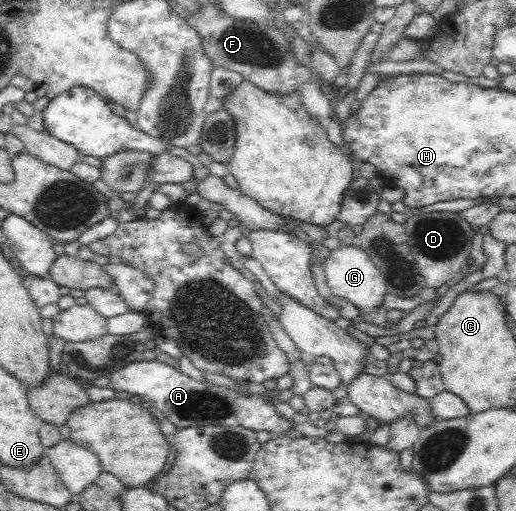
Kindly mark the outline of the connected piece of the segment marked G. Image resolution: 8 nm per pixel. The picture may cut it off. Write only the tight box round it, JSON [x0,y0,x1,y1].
[323,243,388,313]

